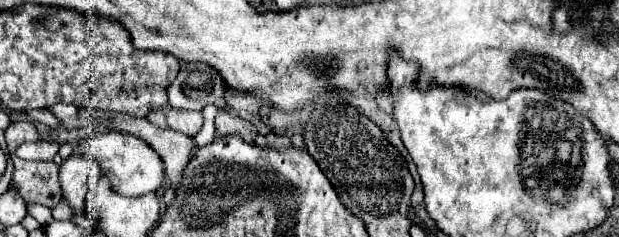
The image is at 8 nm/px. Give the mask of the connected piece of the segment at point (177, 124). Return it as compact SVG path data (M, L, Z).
M169 110L167 112L167 122L169 128L187 134L189 138L193 138L201 126L203 126L203 114L201 112L191 112L191 110Z

